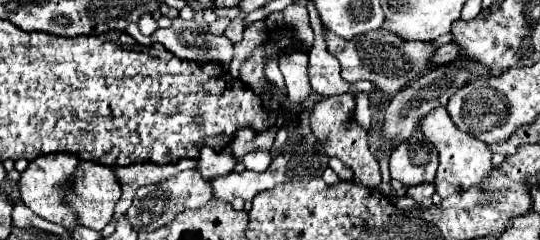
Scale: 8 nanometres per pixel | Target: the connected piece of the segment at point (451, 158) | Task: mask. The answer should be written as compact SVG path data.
M437 107L437 109L429 111L427 115L423 115L419 125L423 129L423 135L439 151L439 169L437 169L437 177L435 177L435 189L443 199L451 197L453 193L467 191L471 185L481 183L485 179L485 175L493 169L489 147L479 139L471 139L471 135L467 135L465 131L459 131L455 127L455 123L451 121L445 107Z

